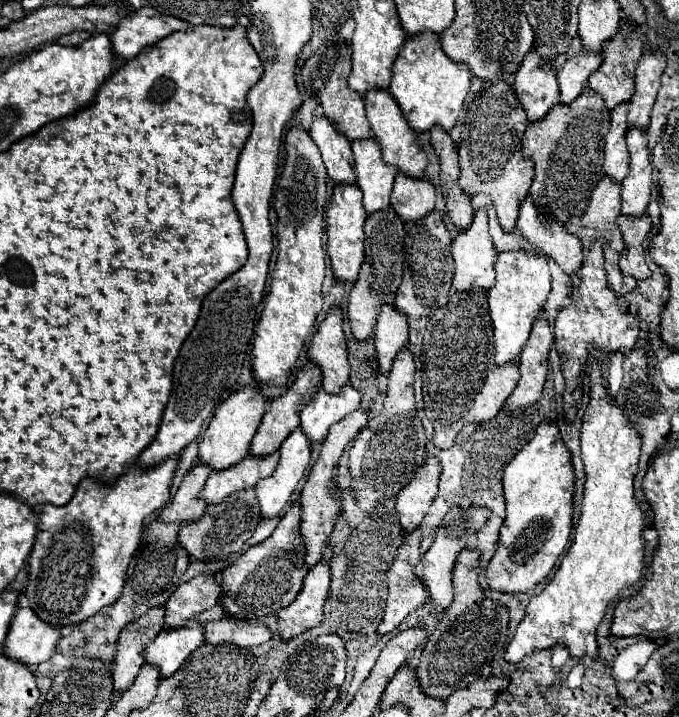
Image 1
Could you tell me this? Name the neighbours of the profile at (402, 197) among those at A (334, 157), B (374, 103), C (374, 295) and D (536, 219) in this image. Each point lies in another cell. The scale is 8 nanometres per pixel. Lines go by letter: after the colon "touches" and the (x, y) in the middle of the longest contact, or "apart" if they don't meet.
A: apart
B: touches (409, 175)
C: touches (396, 214)
D: apart

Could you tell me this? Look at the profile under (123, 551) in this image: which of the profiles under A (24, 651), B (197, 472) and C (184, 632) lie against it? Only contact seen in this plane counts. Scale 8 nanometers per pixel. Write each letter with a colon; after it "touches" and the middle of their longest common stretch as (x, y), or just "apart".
A: touches (43, 618)
B: touches (164, 506)
C: apart

